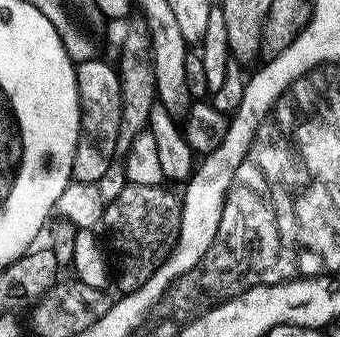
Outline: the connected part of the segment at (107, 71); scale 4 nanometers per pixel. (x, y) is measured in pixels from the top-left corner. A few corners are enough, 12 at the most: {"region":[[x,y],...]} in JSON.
{"region":[[99,56],[75,68],[72,179],[99,183],[116,161],[122,84]]}

